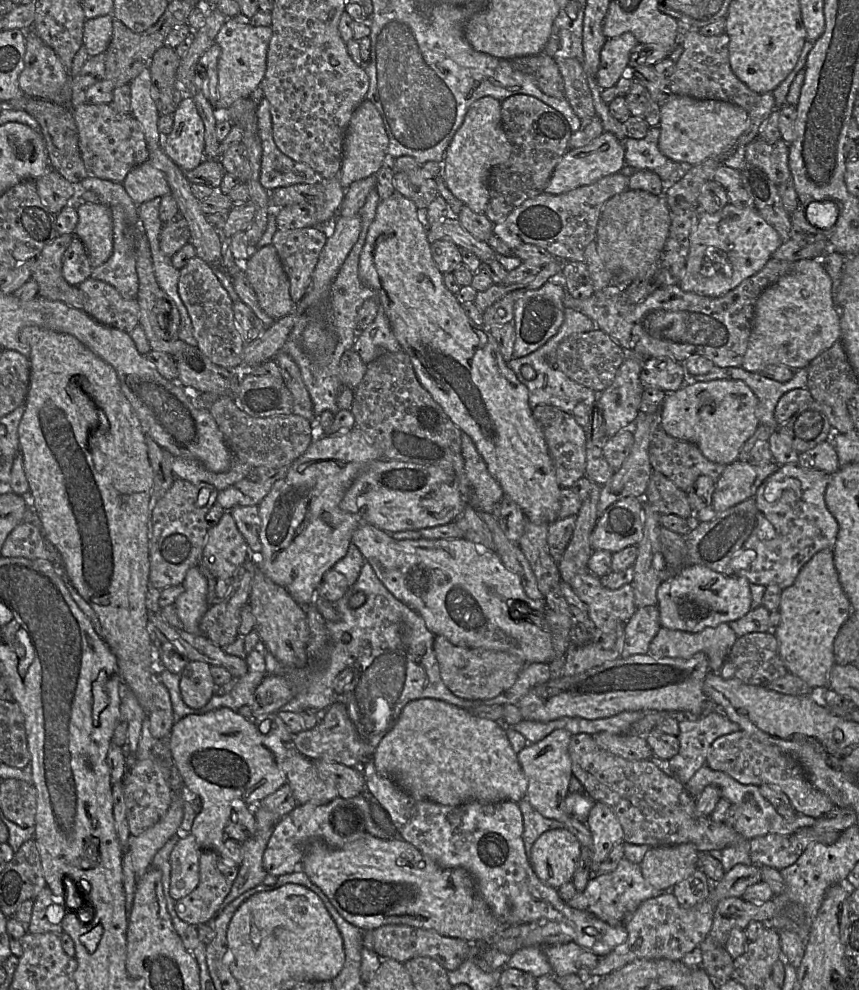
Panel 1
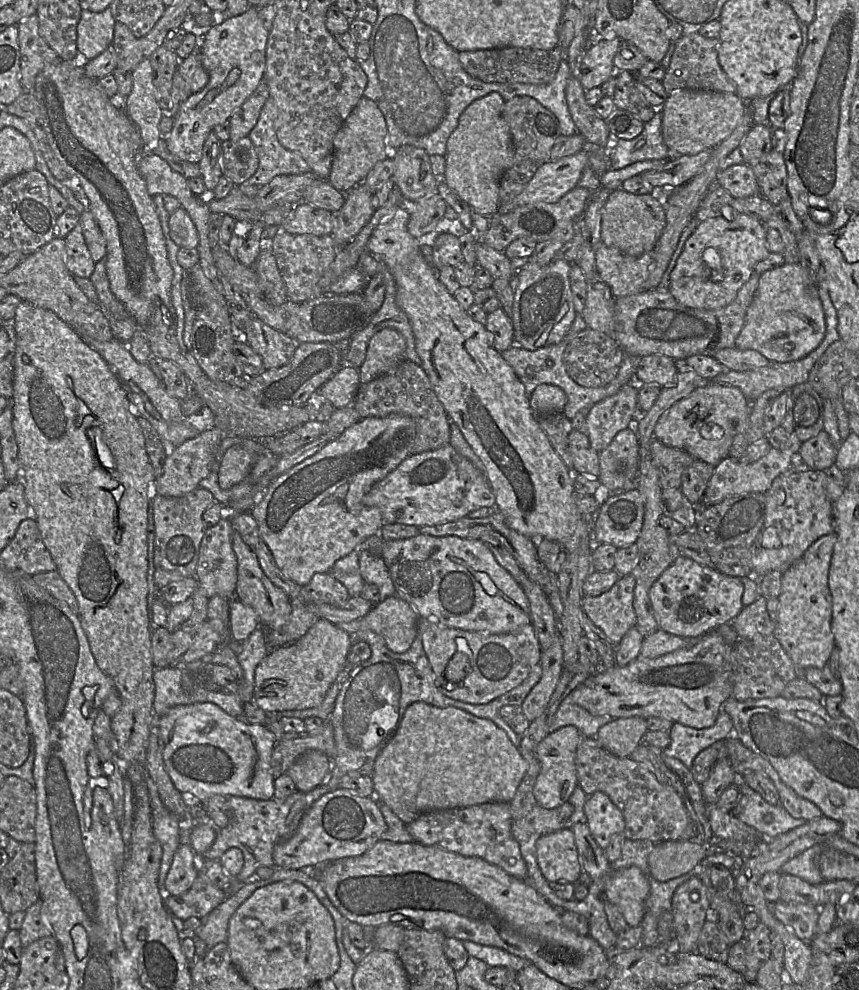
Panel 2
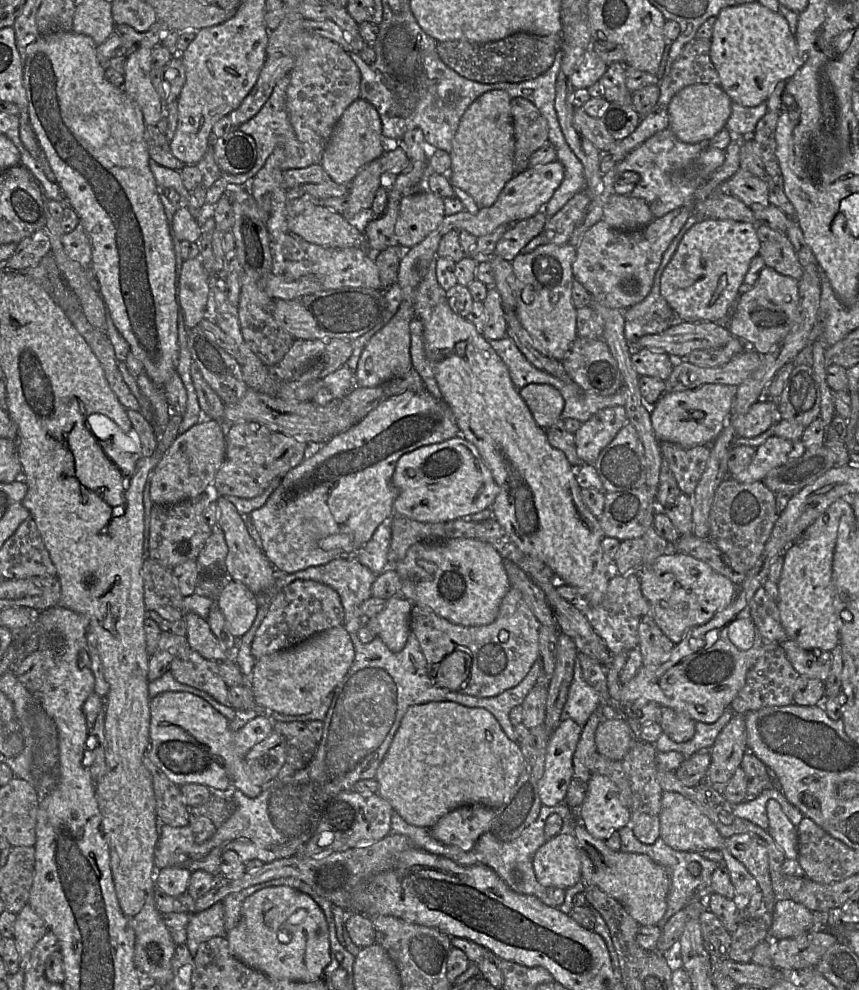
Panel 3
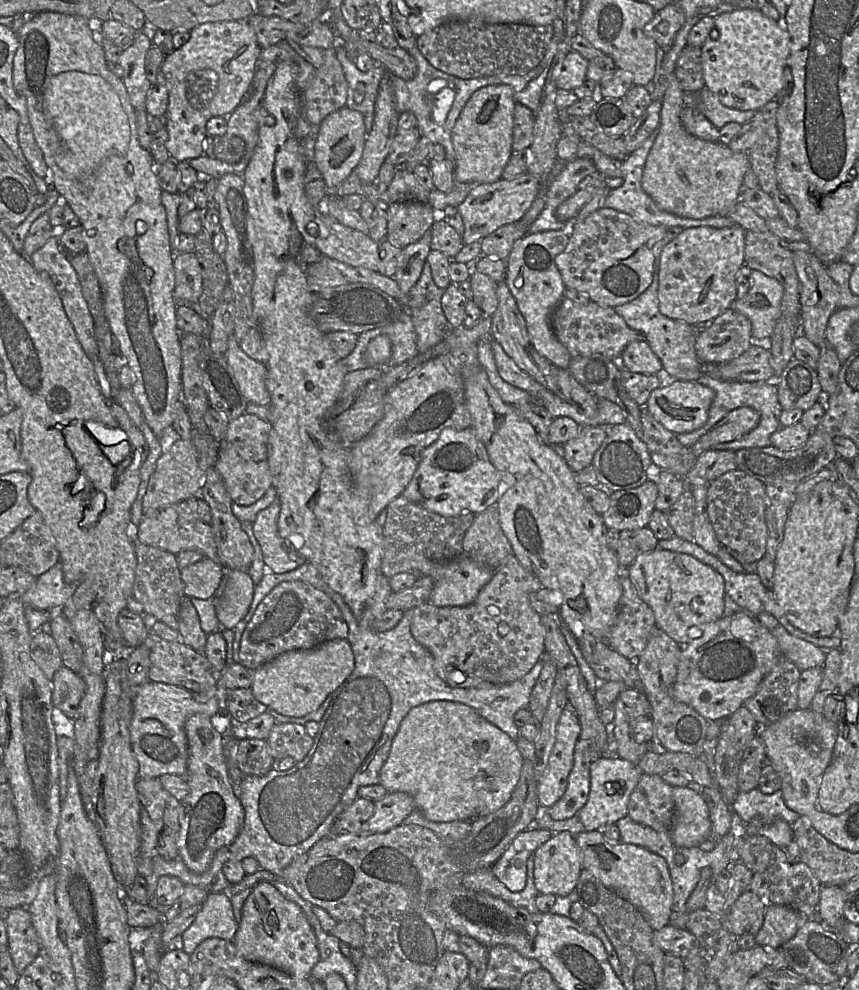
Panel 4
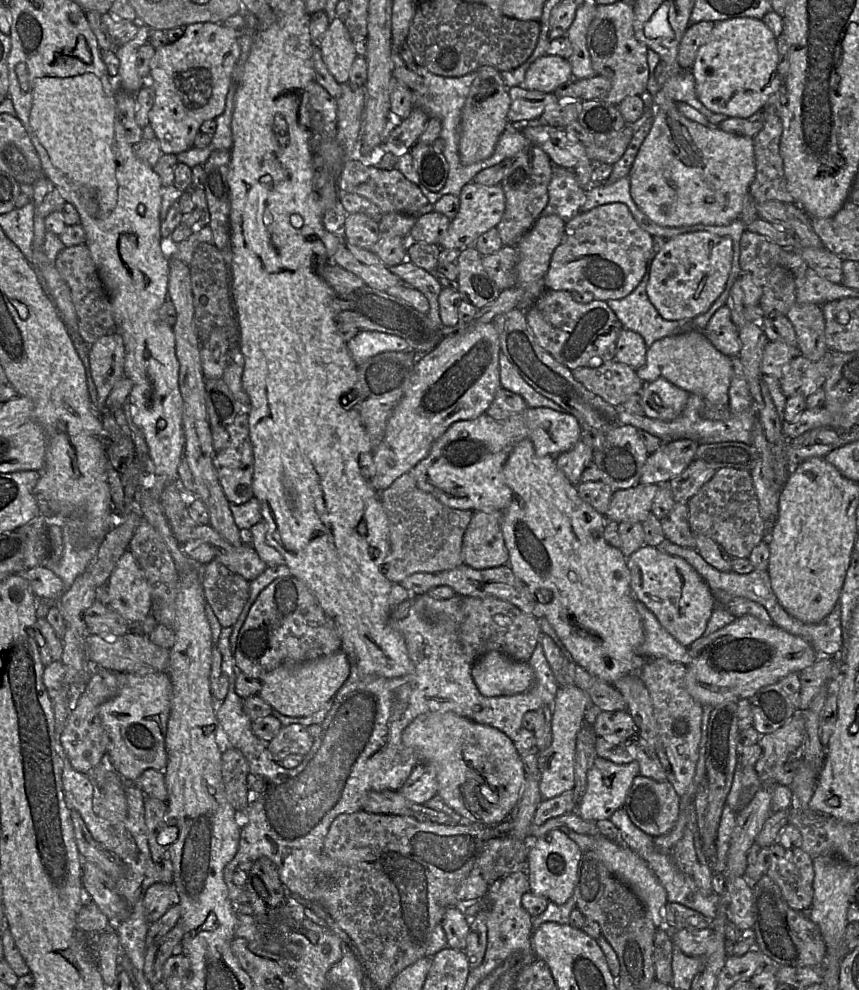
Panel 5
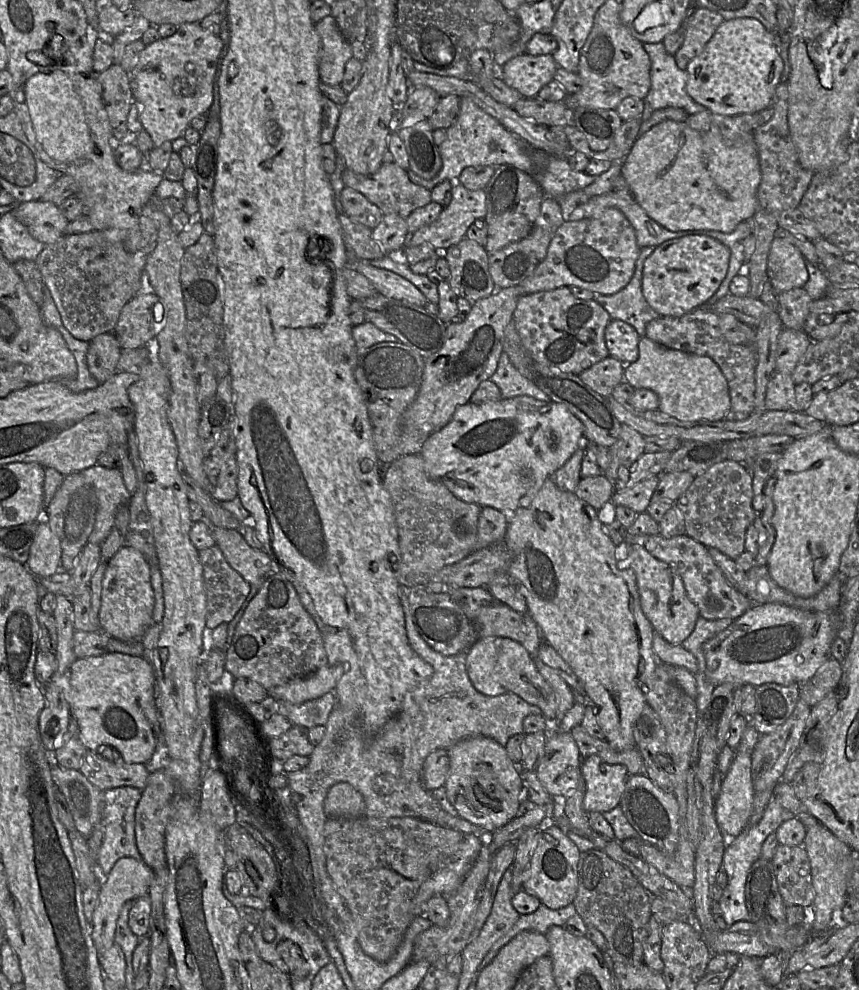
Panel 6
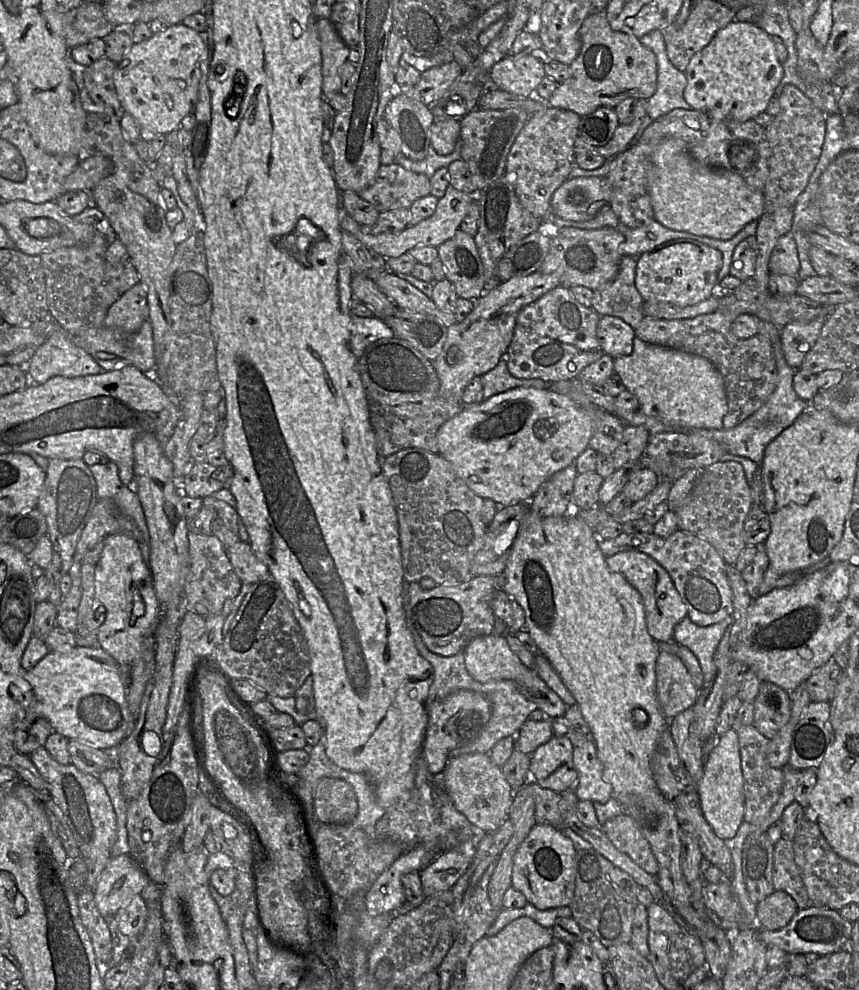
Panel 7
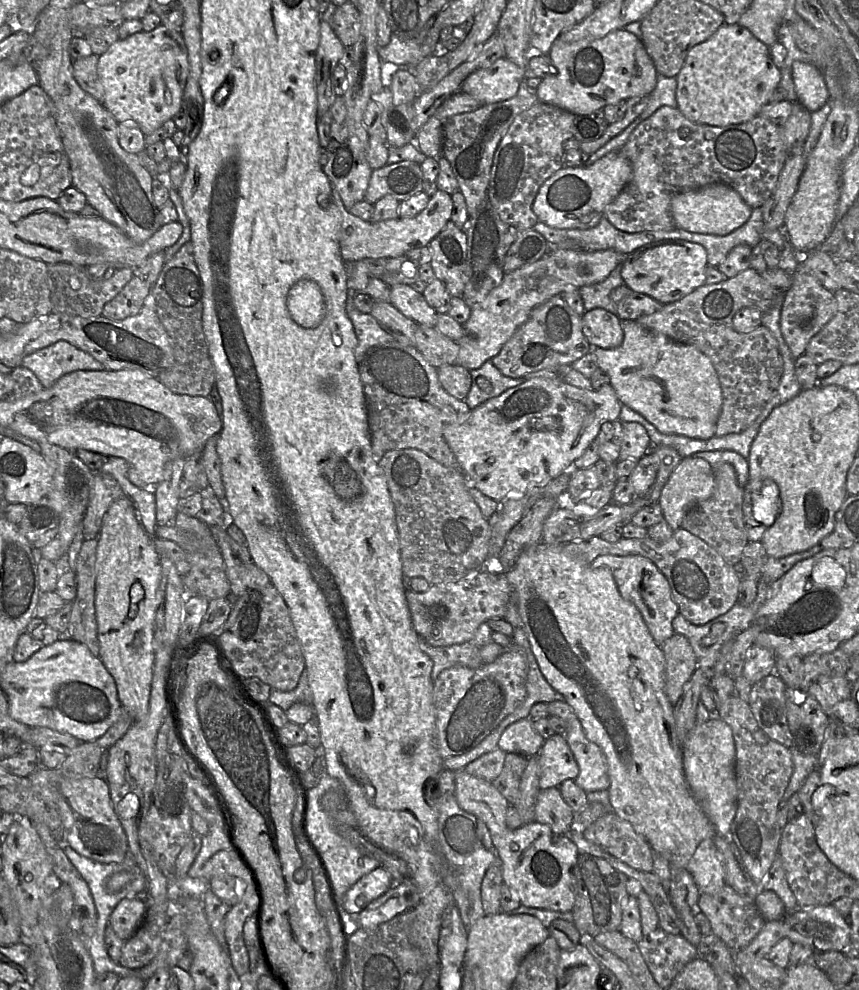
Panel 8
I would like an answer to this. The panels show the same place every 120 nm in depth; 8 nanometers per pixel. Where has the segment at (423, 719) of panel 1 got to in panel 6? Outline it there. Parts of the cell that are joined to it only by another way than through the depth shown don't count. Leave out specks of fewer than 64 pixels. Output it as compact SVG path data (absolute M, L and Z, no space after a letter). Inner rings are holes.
M471 737L448 749L450 769L445 782L449 802L457 815L488 831L496 831L522 811L522 773L507 755L505 747L489 737Z

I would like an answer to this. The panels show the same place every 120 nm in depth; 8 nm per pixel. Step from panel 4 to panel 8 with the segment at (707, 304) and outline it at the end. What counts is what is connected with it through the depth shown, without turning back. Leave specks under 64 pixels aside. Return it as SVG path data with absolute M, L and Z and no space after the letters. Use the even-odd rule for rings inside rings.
M668 239L643 246L625 255L621 276L632 291L646 294L662 304L675 302L706 283L706 249L686 240Z

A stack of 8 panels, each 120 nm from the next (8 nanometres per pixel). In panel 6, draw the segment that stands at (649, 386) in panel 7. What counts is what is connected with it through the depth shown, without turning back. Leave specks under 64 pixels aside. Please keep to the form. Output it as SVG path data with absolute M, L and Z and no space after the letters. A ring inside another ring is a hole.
M645 336L640 337L638 350L638 359L625 364L623 381L635 389L654 391L659 398L659 411L681 421L725 419L730 410L728 383L714 360L664 347Z

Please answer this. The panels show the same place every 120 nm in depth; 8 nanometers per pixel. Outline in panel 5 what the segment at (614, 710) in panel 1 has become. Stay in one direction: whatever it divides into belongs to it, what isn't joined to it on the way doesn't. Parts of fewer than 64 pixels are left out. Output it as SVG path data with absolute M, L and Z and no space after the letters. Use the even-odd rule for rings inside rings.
M752 615L736 618L732 623L709 634L702 635L688 647L691 662L687 665L684 685L693 699L701 704L712 707L726 701L738 702L748 699L761 688L774 684L792 672L800 673L813 665L819 654L811 644L800 636L790 634L774 623L765 623Z

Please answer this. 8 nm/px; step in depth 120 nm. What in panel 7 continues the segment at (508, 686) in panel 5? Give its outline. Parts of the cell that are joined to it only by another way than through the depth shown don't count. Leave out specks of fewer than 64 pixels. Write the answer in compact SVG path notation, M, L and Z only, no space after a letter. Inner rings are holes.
M490 634L471 640L463 650L465 665L469 675L481 683L499 680L513 681L518 690L530 701L537 704L538 709L546 714L548 719L555 719L565 714L568 706L553 692L538 676L533 668L524 665L518 656L510 649L505 636Z

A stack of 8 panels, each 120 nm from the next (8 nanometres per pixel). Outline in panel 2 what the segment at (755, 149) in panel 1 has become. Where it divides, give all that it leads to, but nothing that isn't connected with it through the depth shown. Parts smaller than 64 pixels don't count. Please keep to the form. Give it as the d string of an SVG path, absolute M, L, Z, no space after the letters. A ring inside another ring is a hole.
M774 147L760 161L752 166L760 187L760 194L778 208L789 197L787 188L788 173L783 152Z

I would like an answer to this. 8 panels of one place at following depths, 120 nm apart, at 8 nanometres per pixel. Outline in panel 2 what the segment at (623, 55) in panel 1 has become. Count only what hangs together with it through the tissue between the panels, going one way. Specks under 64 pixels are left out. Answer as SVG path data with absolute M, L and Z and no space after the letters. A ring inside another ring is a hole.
M604 37L588 48L580 64L580 78L585 90L600 87L614 76L613 60L622 43L620 37Z

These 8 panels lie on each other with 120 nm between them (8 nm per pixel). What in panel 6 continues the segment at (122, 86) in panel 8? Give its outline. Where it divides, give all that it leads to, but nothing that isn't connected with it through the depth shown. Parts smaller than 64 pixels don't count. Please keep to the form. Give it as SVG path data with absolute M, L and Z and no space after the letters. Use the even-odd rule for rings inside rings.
M184 23L177 27L172 36L147 45L139 54L136 66L128 75L134 102L140 105L140 121L143 129L151 136L154 147L182 138L195 117L207 115L213 104L215 79L225 52L226 46L219 36L202 28L199 23Z

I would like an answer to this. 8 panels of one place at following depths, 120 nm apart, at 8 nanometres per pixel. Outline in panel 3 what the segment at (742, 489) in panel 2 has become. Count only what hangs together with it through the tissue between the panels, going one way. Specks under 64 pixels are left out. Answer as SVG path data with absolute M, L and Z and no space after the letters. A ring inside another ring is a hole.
M771 436L761 446L756 448L752 462L745 470L728 477L732 477L741 483L763 481L773 468L802 456L805 450L806 447L801 439Z

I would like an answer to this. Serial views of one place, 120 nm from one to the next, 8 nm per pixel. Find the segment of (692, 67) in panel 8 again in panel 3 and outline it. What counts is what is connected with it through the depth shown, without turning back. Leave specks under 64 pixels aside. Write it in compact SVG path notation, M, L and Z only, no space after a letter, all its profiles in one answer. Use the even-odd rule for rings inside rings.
M758 1L720 11L713 28L710 56L719 74L720 87L732 102L746 107L766 102L775 85L792 77L800 67L796 38L787 20Z

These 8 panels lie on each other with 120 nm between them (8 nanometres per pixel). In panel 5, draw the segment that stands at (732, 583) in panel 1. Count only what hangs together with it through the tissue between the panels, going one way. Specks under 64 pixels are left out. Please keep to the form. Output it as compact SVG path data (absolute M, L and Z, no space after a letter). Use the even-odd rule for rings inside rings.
M646 545L627 558L627 566L636 600L641 601L680 644L688 648L704 634L717 602L706 581L685 559L665 553L658 546Z

